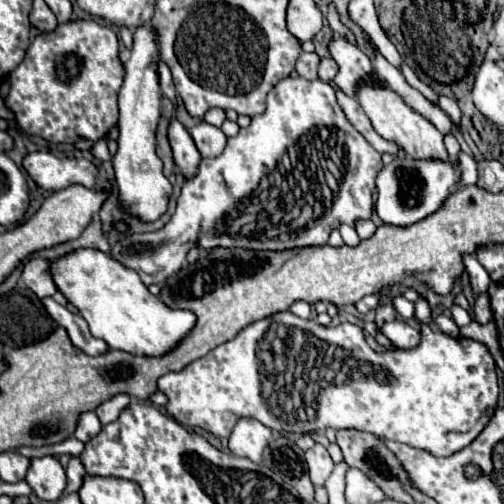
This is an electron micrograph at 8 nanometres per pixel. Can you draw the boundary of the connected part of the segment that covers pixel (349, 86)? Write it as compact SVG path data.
M332 36L330 44L328 44L328 52L340 68L334 78L336 86L340 90L344 90L348 96L354 96L356 82L374 72L370 58L344 36Z

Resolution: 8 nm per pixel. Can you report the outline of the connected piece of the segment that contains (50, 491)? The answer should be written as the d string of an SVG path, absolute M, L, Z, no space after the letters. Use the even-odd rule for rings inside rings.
M54 456L30 458L26 482L32 486L38 498L52 502L58 500L66 488L66 472Z

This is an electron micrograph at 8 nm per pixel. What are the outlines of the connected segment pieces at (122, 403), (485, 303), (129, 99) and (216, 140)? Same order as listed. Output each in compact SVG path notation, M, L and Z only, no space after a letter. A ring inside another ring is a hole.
M116 394L114 398L102 402L94 412L96 412L96 416L100 418L102 424L108 424L108 422L114 422L118 418L120 410L126 408L128 402L130 402L130 396L128 394Z
M488 292L478 294L476 306L474 306L474 314L476 314L476 320L478 320L480 324L486 324L486 322L490 322L490 320L492 320L492 306L490 306Z
M144 24L134 32L132 56L126 62L126 78L118 96L120 122L118 122L118 152L114 154L114 178L120 190L120 202L140 220L158 220L166 208L172 194L170 180L162 174L162 162L154 152L154 134L160 120L160 76L158 76L160 44L154 26Z
M204 120L200 124L196 124L194 128L190 128L190 136L196 142L196 146L204 158L218 156L224 150L226 140L228 140L218 126L212 126Z

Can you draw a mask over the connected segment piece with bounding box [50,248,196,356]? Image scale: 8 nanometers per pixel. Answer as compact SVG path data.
M96 248L72 250L56 260L50 260L50 274L56 288L80 310L90 326L90 332L116 350L164 356L190 332L196 322L196 316L190 310L172 310L158 296L150 294L140 282L136 270L120 266L110 252Z

